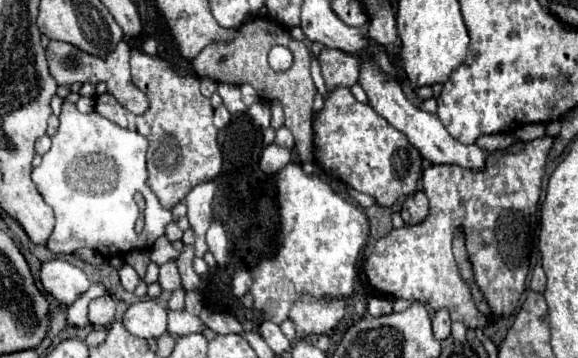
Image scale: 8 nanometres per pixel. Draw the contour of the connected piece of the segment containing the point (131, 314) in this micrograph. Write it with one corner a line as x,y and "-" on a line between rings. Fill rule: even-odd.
140,300
126,310
122,322
138,338
158,338
166,332
166,308
154,300

